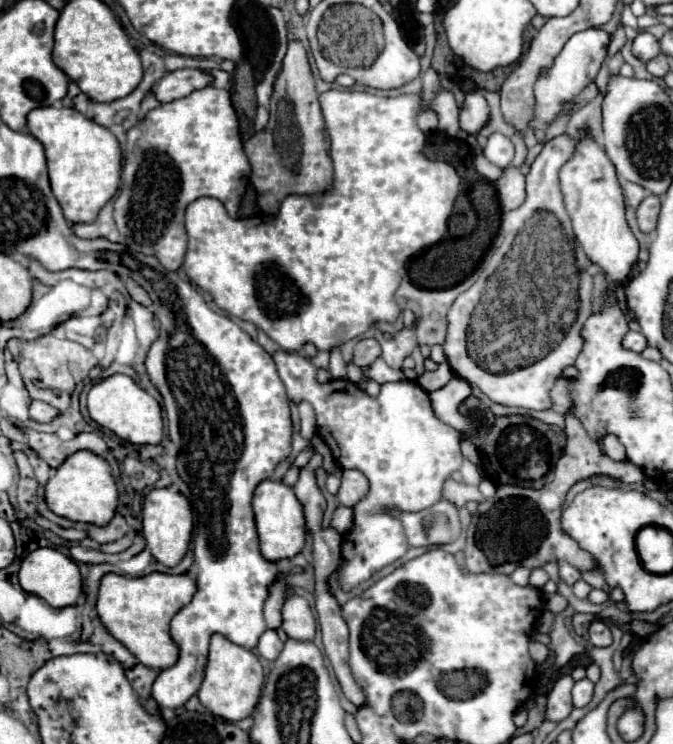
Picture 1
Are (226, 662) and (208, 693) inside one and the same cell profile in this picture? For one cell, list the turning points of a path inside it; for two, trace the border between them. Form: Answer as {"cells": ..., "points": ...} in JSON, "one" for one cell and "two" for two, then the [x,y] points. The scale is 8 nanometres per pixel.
{"cells":"one","points":[[222,679]]}

